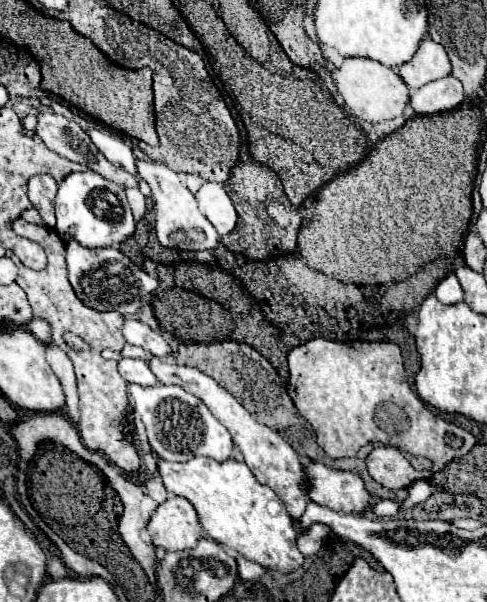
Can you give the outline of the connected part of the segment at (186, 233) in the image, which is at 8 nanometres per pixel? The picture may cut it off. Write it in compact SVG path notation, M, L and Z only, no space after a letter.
M137 160L137 174L143 178L153 192L155 218L157 218L157 238L163 248L177 250L213 250L219 244L219 234L213 224L199 212L195 196L183 186L179 174L169 166L155 160Z

